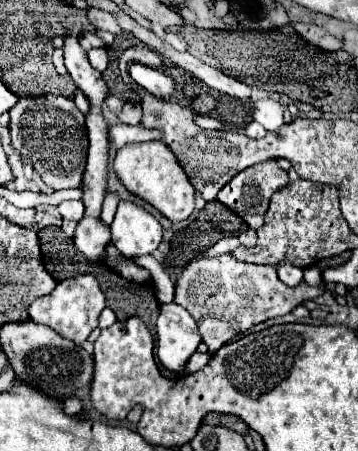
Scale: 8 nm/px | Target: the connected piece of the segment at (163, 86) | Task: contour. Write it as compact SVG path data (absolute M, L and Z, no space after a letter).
M135 63L130 66L129 73L133 81L145 88L147 92L161 96L161 98L171 98L175 92L175 82L163 73L161 69L154 69L142 64Z

